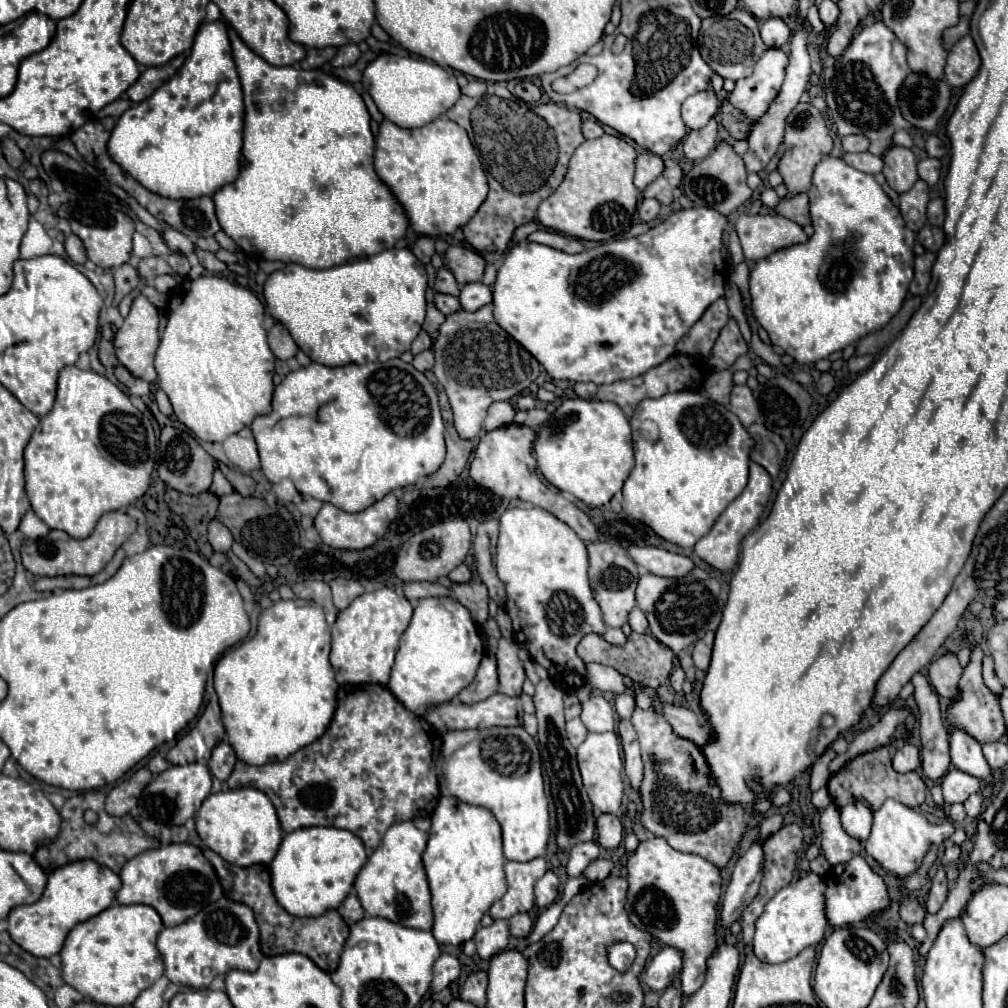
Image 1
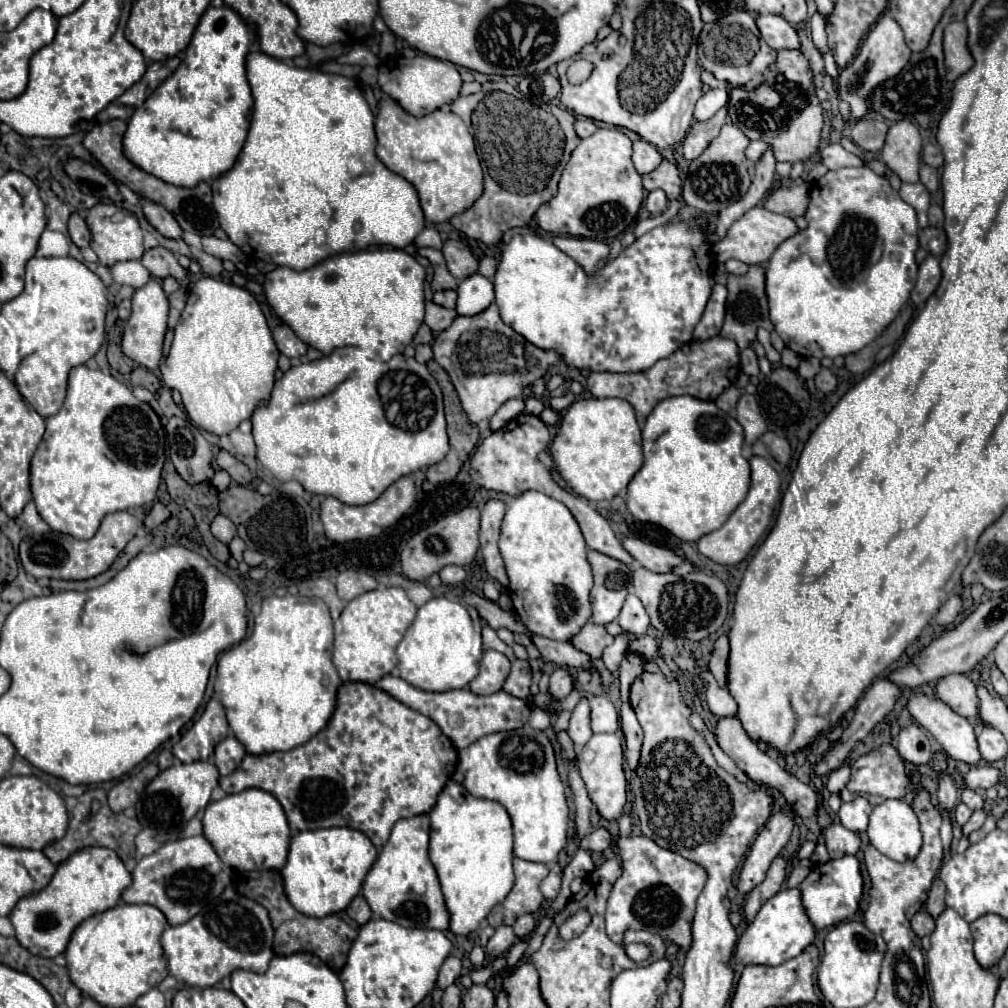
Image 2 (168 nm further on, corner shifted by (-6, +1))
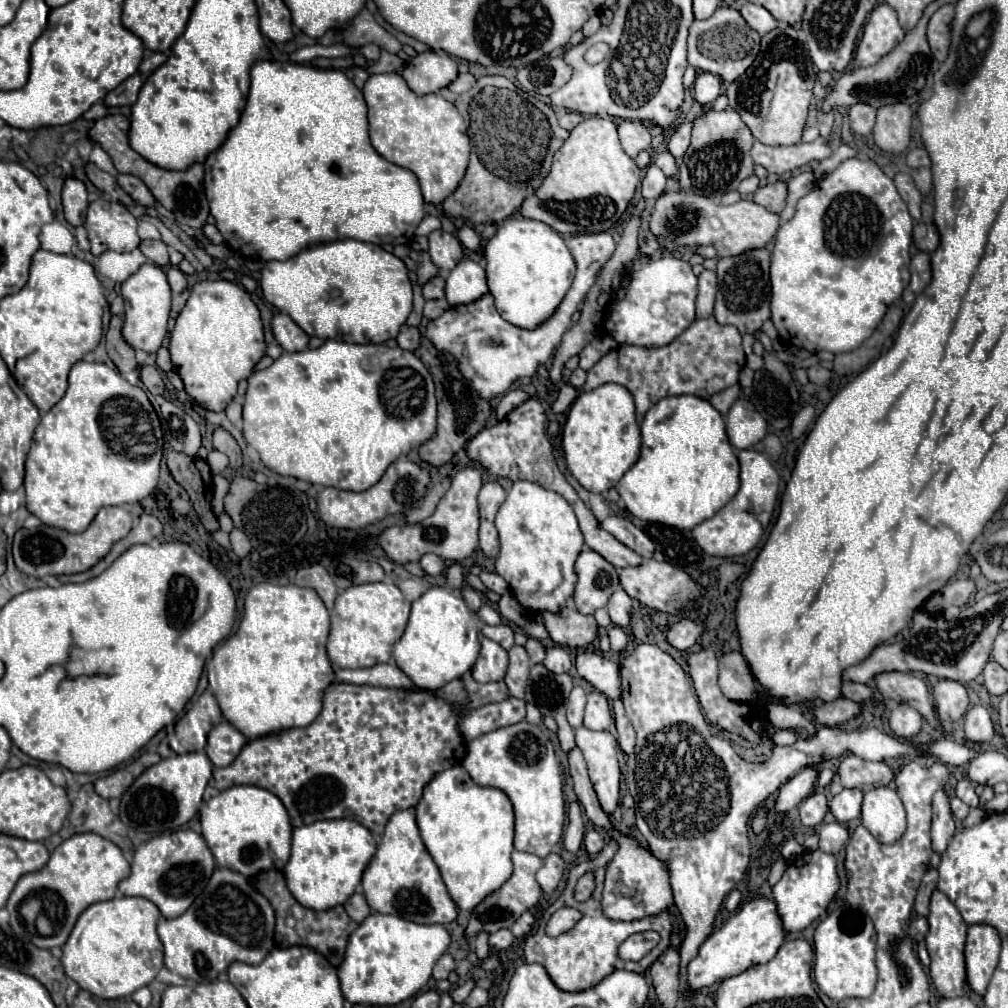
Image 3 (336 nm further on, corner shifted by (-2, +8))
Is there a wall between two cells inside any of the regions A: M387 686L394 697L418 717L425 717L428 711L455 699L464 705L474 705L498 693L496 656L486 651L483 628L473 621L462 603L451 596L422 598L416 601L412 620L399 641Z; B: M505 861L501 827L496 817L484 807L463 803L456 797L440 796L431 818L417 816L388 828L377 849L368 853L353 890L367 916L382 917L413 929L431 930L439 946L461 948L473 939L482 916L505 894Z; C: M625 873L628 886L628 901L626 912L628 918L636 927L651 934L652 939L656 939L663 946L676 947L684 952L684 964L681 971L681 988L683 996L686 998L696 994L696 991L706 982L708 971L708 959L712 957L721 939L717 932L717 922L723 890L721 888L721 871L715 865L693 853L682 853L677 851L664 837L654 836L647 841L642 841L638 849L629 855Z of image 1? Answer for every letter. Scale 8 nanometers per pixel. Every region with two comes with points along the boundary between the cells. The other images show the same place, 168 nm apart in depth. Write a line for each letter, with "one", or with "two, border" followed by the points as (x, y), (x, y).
A: two, border (486, 651), (479, 662), (475, 676), (456, 698)
B: two, border (431, 818), (426, 846), (421, 854), (430, 893), (432, 909), (431, 930)
C: one

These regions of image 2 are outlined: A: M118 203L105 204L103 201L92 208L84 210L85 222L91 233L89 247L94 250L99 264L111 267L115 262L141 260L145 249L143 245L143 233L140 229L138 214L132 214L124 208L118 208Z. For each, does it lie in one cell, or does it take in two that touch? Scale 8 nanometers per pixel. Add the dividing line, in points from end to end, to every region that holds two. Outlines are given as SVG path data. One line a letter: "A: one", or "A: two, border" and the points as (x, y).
A: one

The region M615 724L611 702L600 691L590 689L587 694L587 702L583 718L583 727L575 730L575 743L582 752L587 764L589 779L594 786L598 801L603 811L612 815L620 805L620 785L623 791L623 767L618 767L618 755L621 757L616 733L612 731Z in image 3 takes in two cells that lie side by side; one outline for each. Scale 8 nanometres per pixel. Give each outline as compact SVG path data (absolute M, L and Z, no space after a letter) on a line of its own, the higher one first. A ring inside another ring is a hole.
M590 689L583 718L583 726L593 731L612 730L615 724L611 702L600 691Z
M583 726L575 730L575 743L584 756L590 782L594 786L603 811L612 815L620 805L620 799L623 796L623 793L620 794L620 785L623 791L623 767L620 771L618 755L621 757L621 753L616 733L612 730L593 731Z

